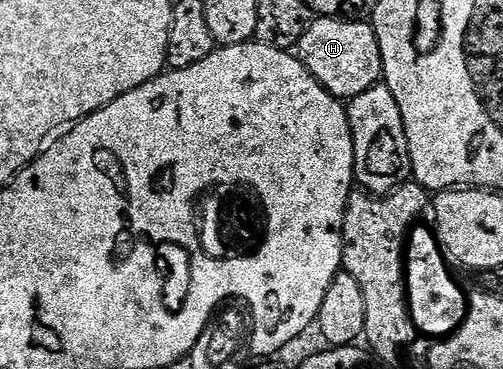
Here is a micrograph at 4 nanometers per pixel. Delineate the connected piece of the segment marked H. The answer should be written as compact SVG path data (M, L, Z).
M321 16L303 34L297 44L296 55L307 70L339 101L353 100L363 90L371 90L383 76L383 58L379 38L372 23L361 20L341 20L337 16Z

